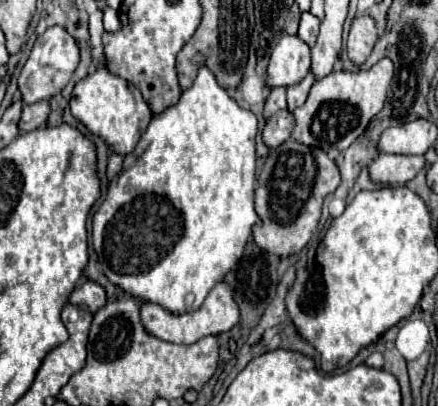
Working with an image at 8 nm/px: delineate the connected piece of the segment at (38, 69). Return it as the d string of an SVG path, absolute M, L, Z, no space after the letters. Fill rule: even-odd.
M56 25L50 27L44 35L40 35L36 39L32 53L18 77L18 91L22 95L22 101L32 105L32 103L58 95L72 79L72 73L76 71L78 61L80 61L80 53L78 53L74 37L70 37L66 33L66 29L62 29L62 27L56 27Z

